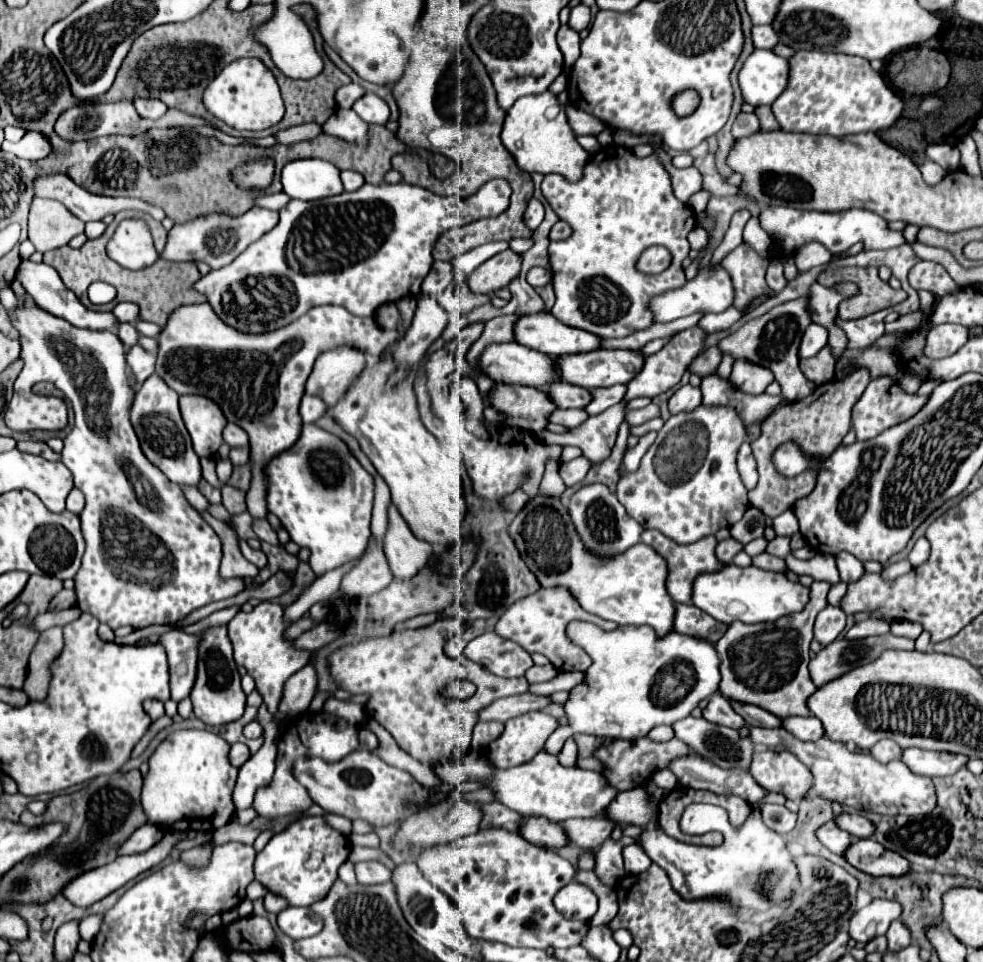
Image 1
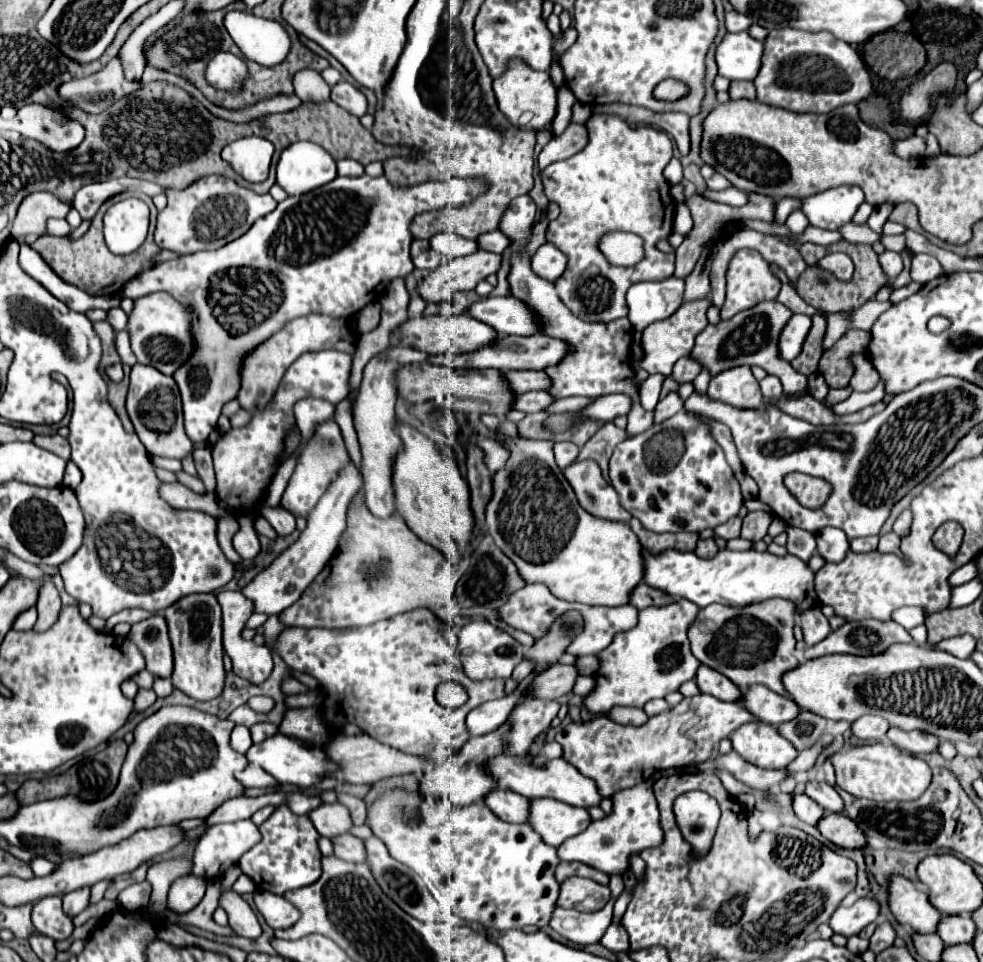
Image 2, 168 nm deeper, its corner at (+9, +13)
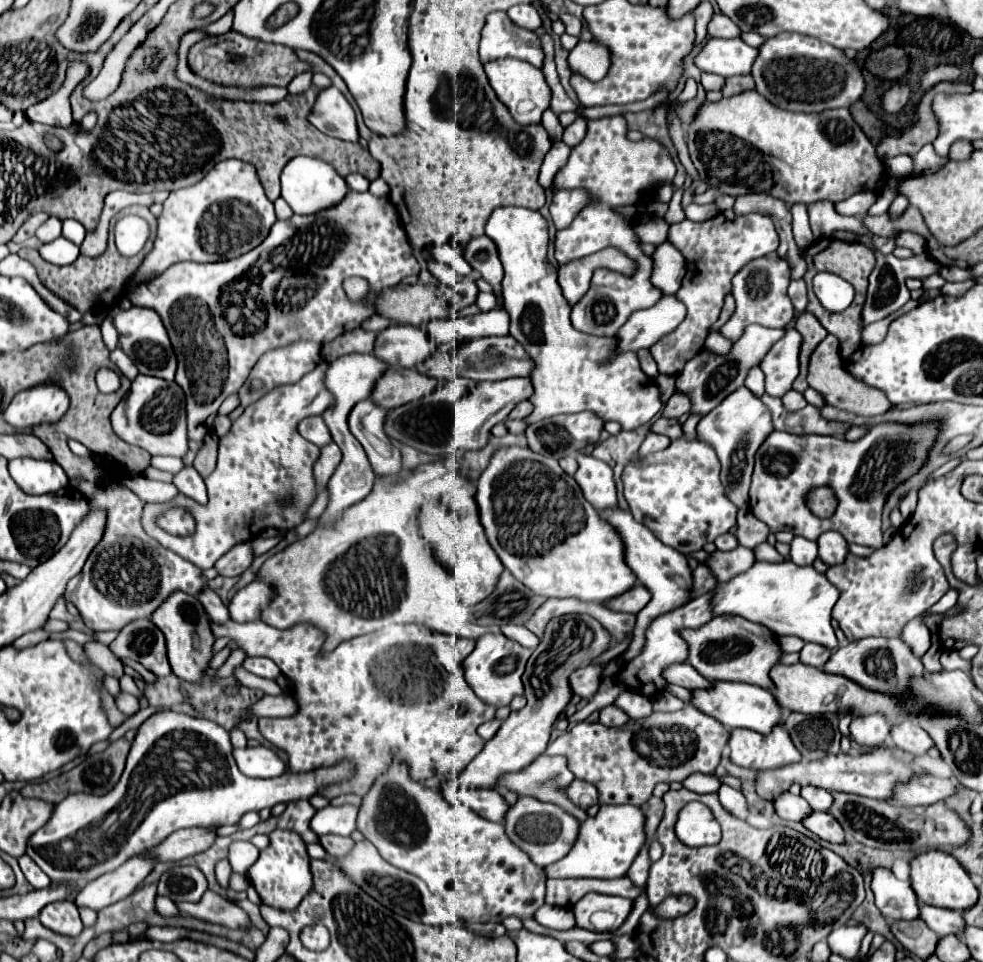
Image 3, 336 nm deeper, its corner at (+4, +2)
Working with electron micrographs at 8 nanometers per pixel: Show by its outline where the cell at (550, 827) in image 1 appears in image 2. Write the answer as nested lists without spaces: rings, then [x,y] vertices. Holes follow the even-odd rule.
[[[492,790],[486,796],[486,804],[504,822],[526,824],[530,818],[530,798],[510,790]]]

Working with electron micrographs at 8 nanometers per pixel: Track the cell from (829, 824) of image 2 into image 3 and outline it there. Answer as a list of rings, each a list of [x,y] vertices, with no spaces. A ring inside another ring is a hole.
[[[813,811],[813,813],[809,813],[801,823],[803,823],[811,833],[819,835],[821,839],[825,839],[825,841],[829,841],[829,843],[843,843],[843,841],[845,841],[841,825],[839,825],[839,823],[835,821],[835,817],[831,817],[829,813]]]

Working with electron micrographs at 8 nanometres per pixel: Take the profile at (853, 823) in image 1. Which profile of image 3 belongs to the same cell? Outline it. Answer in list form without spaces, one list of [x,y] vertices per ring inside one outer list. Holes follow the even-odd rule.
[[[801,787],[801,797],[811,805],[813,811],[829,811],[831,807],[831,795],[819,787]]]

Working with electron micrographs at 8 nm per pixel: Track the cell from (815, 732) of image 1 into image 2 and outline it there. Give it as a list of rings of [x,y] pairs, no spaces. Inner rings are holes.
[[[764,686],[742,688],[746,694],[746,702],[742,702],[760,722],[778,726],[782,722],[790,722],[800,714],[798,704],[790,696],[780,696]]]

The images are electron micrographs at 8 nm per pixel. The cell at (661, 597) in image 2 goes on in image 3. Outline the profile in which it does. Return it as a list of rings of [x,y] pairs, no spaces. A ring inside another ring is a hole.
[[[635,583],[629,591],[605,601],[605,607],[613,609],[613,611],[625,611],[625,613],[639,613],[647,601],[651,599],[651,593],[641,585],[641,583]]]

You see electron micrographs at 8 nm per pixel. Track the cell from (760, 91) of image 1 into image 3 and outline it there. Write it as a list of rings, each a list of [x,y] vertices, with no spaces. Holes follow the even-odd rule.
[[[739,37],[709,39],[693,61],[701,71],[731,77],[751,73],[751,61],[755,61],[755,53],[757,49],[749,47]]]

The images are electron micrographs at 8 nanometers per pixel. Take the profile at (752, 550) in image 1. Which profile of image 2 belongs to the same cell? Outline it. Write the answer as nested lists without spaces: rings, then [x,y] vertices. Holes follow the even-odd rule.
[[[748,512],[742,524],[742,538],[758,542],[766,536],[766,530],[772,522],[772,514],[768,512]]]

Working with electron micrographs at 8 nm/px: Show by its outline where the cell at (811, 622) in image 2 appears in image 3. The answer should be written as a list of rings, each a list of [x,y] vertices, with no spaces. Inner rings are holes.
[[[805,643],[805,647],[799,651],[801,663],[817,667],[817,669],[821,669],[825,665],[825,661],[829,659],[829,655],[831,655],[829,649],[823,649],[821,645],[815,645],[815,643]]]

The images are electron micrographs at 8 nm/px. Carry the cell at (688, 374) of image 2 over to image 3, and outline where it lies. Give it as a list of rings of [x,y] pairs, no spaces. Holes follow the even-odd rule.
[[[671,397],[665,405],[663,405],[663,409],[661,409],[661,417],[665,417],[665,419],[679,419],[683,413],[687,413],[687,397]]]

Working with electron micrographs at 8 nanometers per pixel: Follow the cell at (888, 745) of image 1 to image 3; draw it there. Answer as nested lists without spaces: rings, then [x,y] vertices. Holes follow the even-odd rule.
[[[883,713],[857,715],[851,721],[851,737],[863,747],[881,747],[889,737],[891,725]]]

